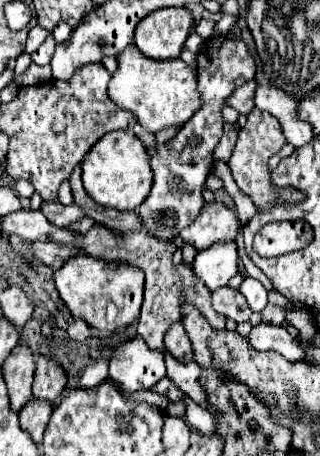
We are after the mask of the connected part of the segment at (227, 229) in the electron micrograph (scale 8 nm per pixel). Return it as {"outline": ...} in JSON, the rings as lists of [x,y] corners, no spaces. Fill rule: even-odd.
{"outline":[[[221,201],[205,203],[205,209],[201,209],[197,221],[193,221],[181,231],[181,239],[187,245],[193,245],[197,251],[203,251],[217,243],[235,241],[237,227],[237,215],[227,209]]]}

